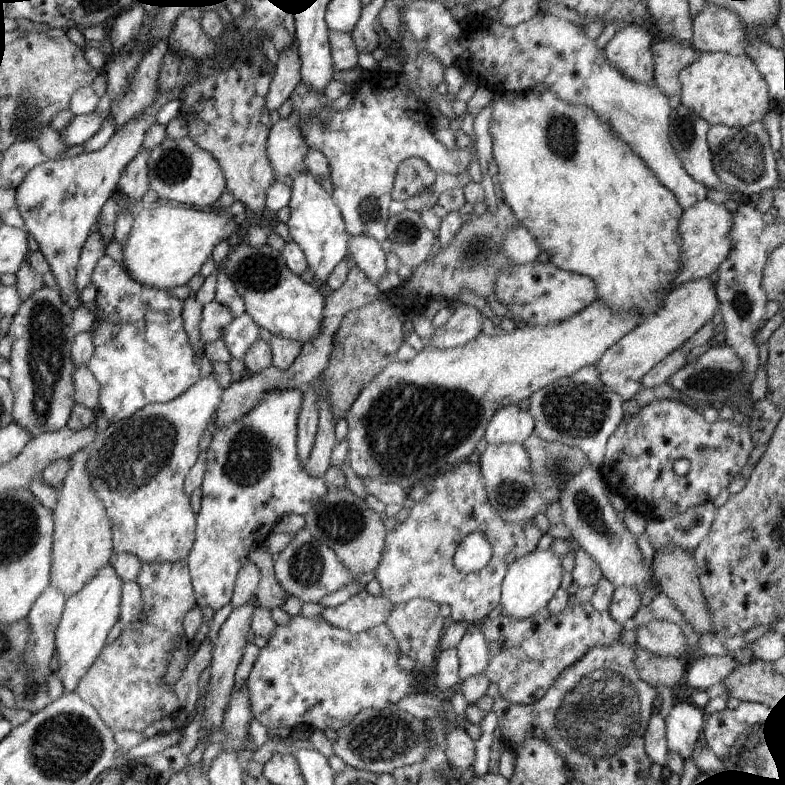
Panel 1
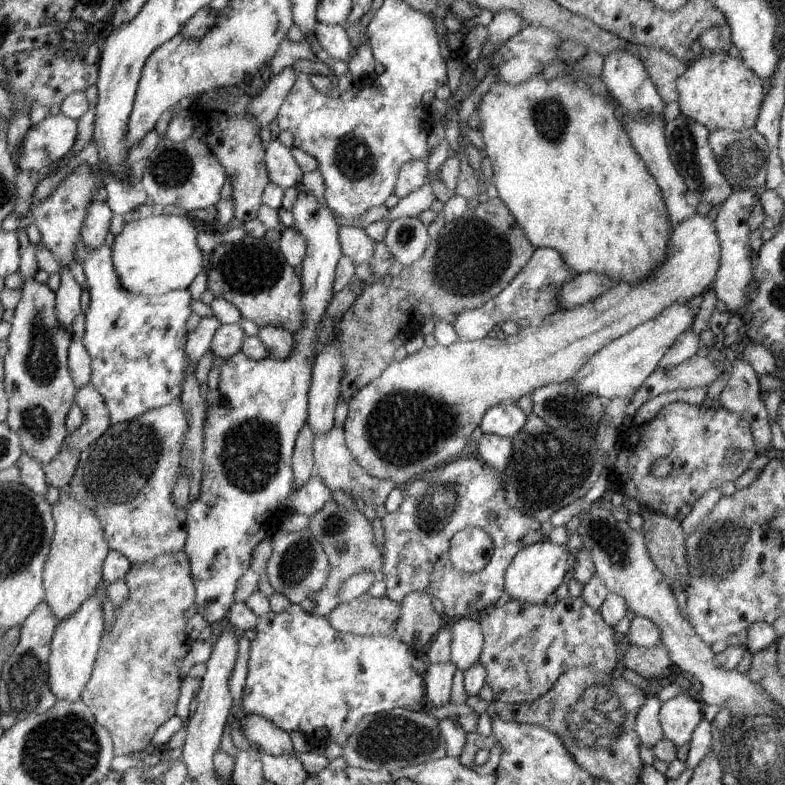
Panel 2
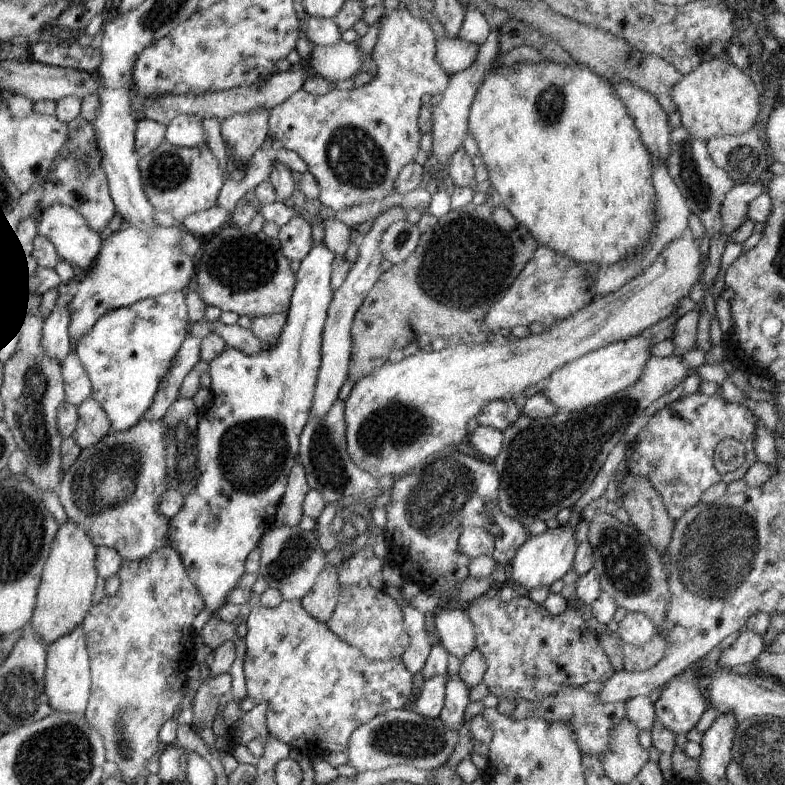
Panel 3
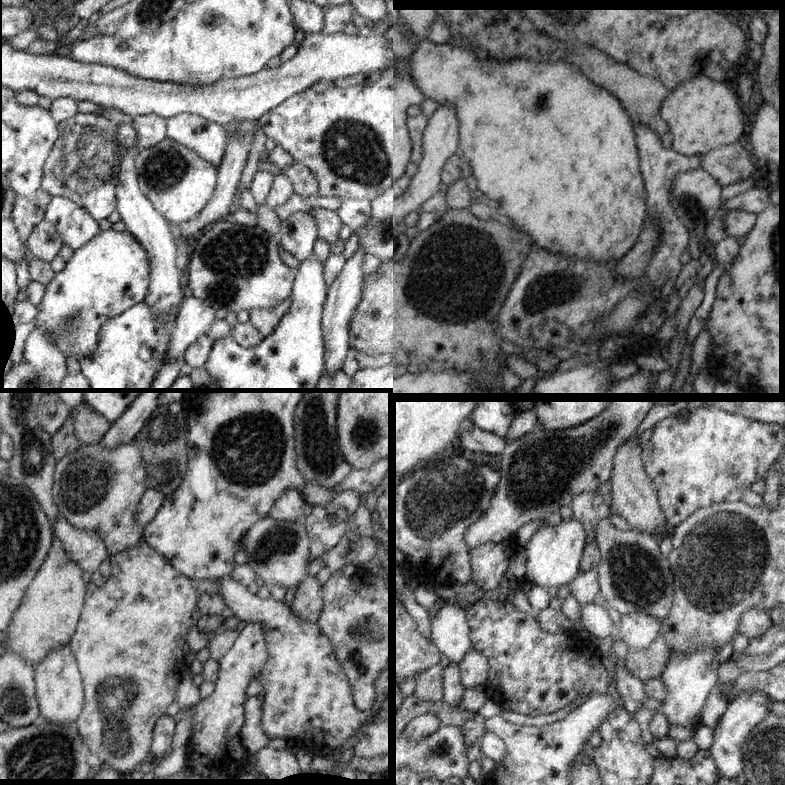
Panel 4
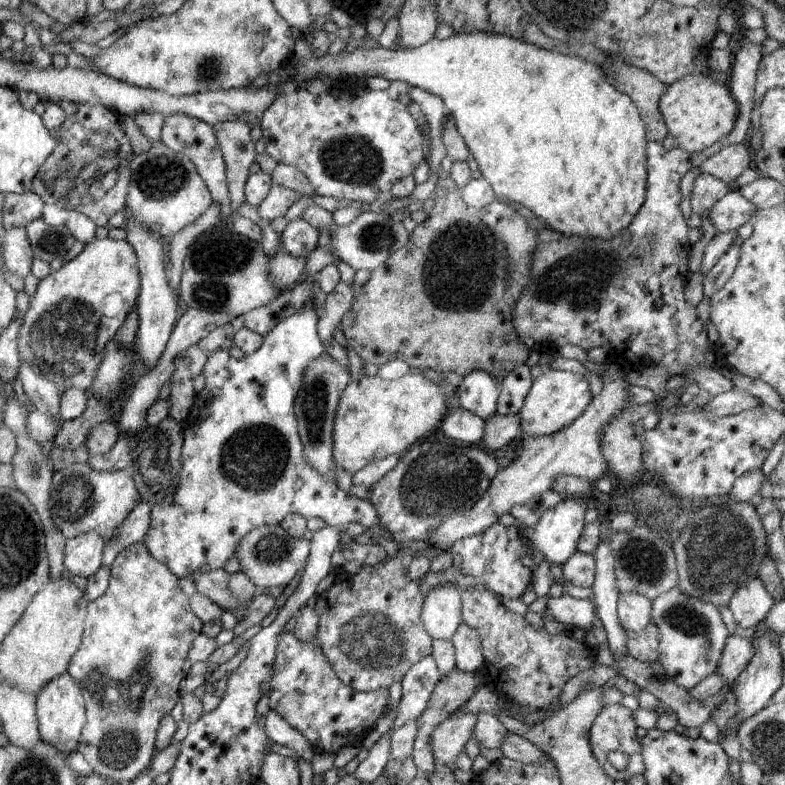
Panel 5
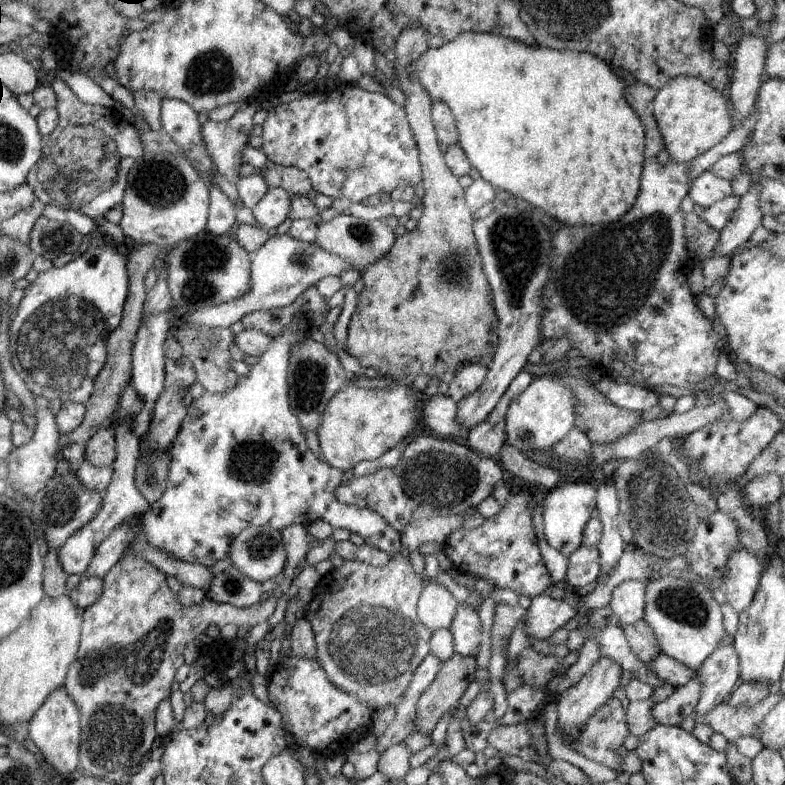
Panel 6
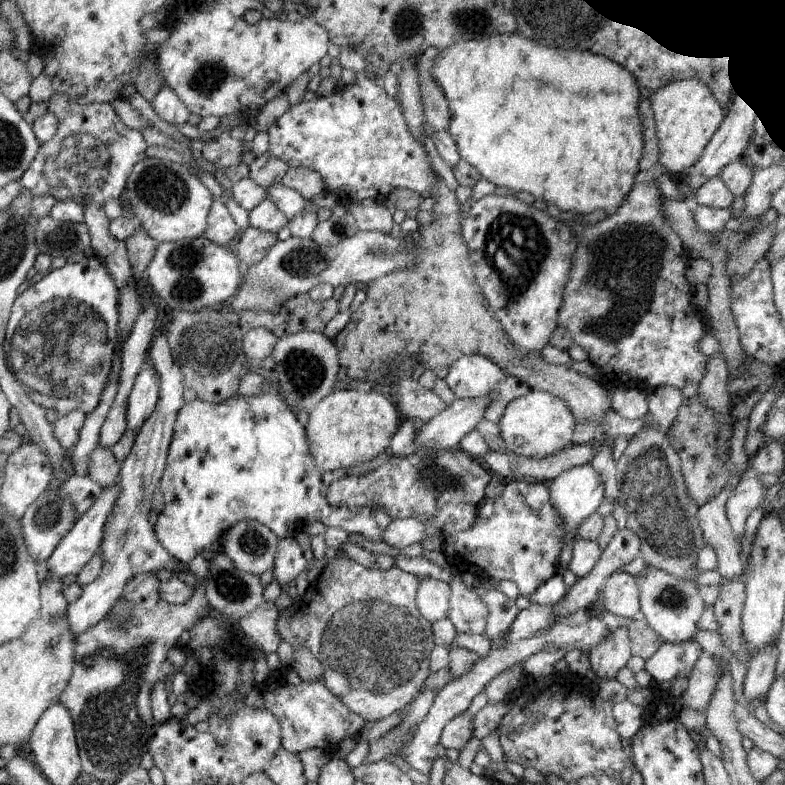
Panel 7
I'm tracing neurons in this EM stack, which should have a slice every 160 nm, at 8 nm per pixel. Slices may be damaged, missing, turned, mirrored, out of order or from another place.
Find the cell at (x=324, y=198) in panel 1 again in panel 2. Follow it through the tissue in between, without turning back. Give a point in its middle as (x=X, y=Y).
(x=248, y=490)

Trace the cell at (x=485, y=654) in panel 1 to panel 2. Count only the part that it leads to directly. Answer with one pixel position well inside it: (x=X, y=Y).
(x=467, y=636)

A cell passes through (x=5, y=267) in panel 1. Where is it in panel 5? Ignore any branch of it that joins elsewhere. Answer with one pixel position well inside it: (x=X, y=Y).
(x=1, y=311)

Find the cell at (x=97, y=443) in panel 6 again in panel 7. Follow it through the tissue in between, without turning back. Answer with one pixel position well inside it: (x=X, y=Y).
(x=104, y=467)

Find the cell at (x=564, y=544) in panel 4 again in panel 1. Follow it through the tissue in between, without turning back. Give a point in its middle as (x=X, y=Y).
(x=529, y=585)

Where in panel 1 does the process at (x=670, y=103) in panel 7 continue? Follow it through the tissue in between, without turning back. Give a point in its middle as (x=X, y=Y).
(x=727, y=90)

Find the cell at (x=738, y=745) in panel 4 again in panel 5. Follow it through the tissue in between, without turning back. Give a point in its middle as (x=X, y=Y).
(x=765, y=673)

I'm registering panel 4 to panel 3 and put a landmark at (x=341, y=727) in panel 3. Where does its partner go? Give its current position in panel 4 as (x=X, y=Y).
(x=336, y=721)

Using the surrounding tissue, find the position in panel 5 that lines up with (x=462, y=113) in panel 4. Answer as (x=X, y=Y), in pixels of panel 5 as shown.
(x=468, y=103)

